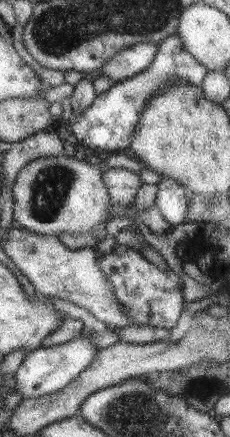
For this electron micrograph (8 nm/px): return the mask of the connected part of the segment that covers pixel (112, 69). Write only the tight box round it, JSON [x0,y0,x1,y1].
[101,43,157,82]

